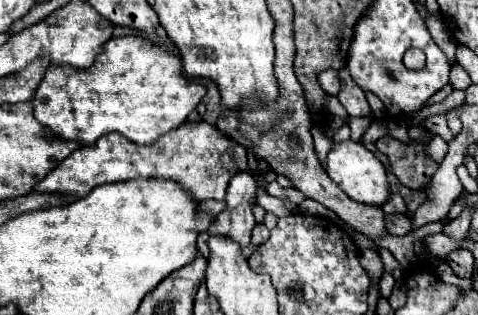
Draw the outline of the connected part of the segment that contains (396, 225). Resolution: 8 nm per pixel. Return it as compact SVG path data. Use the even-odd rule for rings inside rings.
M389 213L385 215L385 227L391 235L407 235L411 231L409 219L401 213Z

